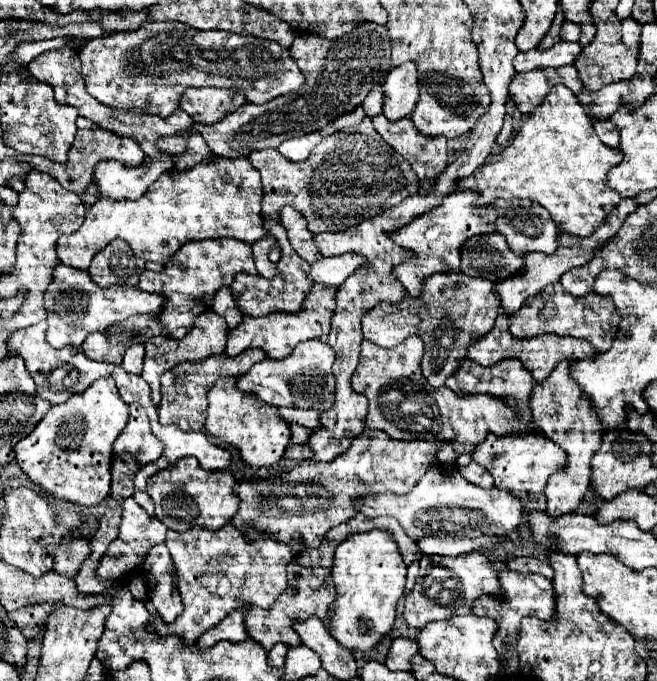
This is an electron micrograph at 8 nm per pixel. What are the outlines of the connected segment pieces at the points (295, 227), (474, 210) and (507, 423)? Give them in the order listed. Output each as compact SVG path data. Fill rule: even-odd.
M283 206L279 214L279 224L287 230L289 242L293 244L293 248L299 248L299 224L305 224L305 216L289 206Z
M455 192L443 198L443 202L413 218L409 224L393 230L389 236L395 244L407 248L411 256L407 256L401 264L393 266L393 276L405 286L405 290L411 296L417 296L421 292L423 278L437 274L437 272L457 272L459 270L459 248L463 242L475 234L487 234L493 232L493 210L485 206L477 206L477 194L473 192Z
M409 336L394 348L381 348L367 338L361 342L359 366L351 386L369 400L365 418L367 428L383 430L399 440L453 440L463 446L477 446L489 432L499 436L539 432L535 420L523 422L521 414L505 398L493 394L457 394L447 386L429 386L421 374L421 358L423 340L419 336Z

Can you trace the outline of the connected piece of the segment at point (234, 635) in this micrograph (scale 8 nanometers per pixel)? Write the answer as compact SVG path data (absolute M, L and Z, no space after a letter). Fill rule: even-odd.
M235 610L229 616L225 616L225 620L219 622L213 630L207 630L199 638L197 644L201 648L207 648L207 646L213 646L213 642L219 642L219 640L241 642L245 638L247 638L247 634L245 634L245 626L243 626L243 612L241 610Z

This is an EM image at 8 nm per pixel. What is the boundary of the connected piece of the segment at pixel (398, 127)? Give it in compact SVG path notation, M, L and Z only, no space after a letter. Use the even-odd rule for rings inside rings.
M377 114L373 118L373 126L395 152L411 162L419 178L431 178L433 174L441 174L445 170L447 138L423 136L411 118L391 122L385 118L385 114Z

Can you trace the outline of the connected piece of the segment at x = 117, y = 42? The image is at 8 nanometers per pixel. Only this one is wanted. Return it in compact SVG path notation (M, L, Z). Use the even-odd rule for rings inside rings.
M149 22L141 30L115 32L105 38L87 40L81 50L81 74L85 78L87 92L107 106L133 106L147 114L167 118L177 110L177 100L185 86L221 86L243 92L247 102L265 104L277 96L297 92L305 84L305 76L289 56L287 48L281 48L273 40L257 38L251 34L231 34L225 30L193 30L183 28L183 22Z

